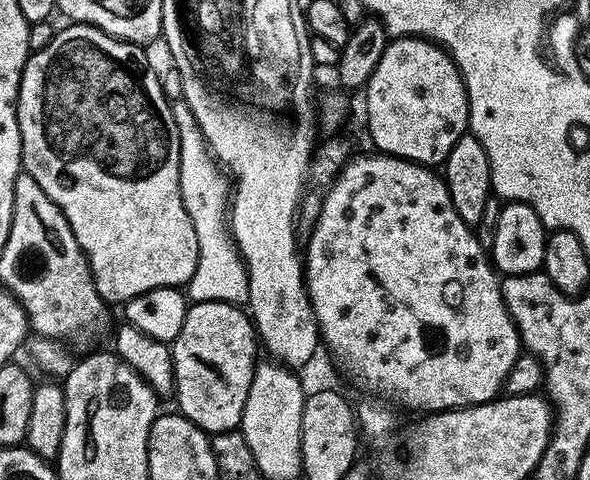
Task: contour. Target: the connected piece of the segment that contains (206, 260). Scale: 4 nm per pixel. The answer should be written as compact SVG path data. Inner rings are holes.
M176 101L172 103L174 125L178 129L180 142L180 188L182 201L186 205L186 213L194 225L194 233L198 237L198 265L194 277L186 285L186 295L192 303L218 301L219 303L239 304L248 298L248 268L240 257L240 251L230 234L230 179L227 174L214 162L214 156L207 143L204 133L196 124L192 110L187 103Z

